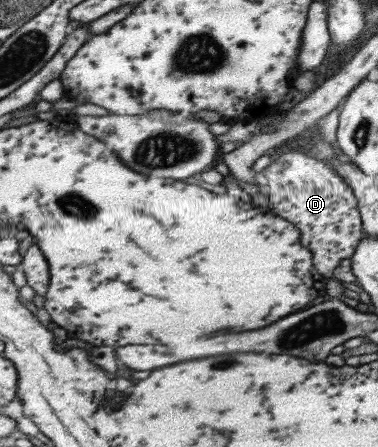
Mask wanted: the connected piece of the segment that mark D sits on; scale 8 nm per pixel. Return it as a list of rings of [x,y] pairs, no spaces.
[[[300,149],[285,151],[278,155],[261,172],[253,173],[254,185],[259,192],[267,195],[270,210],[277,217],[292,223],[299,231],[300,242],[303,247],[311,251],[312,266],[317,273],[326,279],[332,278],[332,271],[341,259],[349,259],[352,256],[354,247],[362,236],[362,223],[357,209],[356,197],[351,188],[343,181],[340,175],[324,160],[319,160],[310,156]]]

